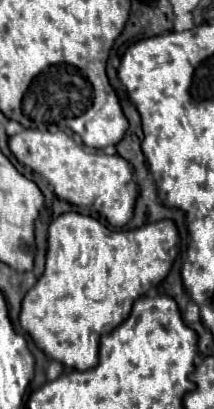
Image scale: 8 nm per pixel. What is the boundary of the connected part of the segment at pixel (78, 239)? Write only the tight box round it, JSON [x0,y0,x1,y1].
[19,213,179,371]

